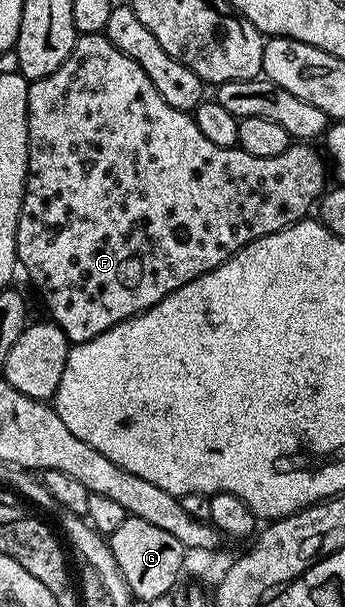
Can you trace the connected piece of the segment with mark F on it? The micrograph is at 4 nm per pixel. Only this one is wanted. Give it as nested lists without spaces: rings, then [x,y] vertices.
[[[101,33],[81,34],[68,59],[64,59],[64,63],[60,63],[60,67],[56,67],[52,75],[29,82],[26,122],[30,150],[26,164],[26,190],[22,192],[22,206],[16,227],[18,265],[26,268],[31,283],[38,288],[38,293],[50,312],[47,313],[49,320],[55,321],[60,331],[64,331],[71,346],[84,343],[88,339],[96,339],[96,335],[104,335],[104,331],[116,327],[121,321],[148,311],[153,305],[160,303],[160,299],[184,287],[184,283],[192,283],[192,279],[196,279],[201,273],[220,267],[220,263],[227,261],[248,243],[264,235],[272,235],[289,225],[295,225],[309,214],[306,213],[309,209],[311,212],[315,208],[316,202],[328,188],[327,162],[321,152],[318,154],[313,149],[313,144],[292,143],[284,151],[280,151],[280,155],[272,155],[272,159],[259,159],[257,155],[248,155],[248,151],[243,149],[216,147],[216,143],[204,139],[193,116],[164,103],[164,95],[160,95],[156,87],[152,87],[152,79],[144,75],[140,63],[128,59],[124,51],[117,49]]]

